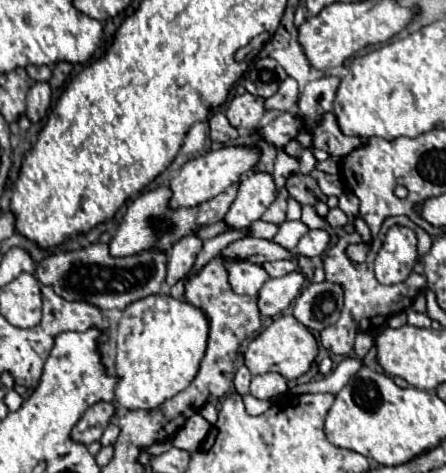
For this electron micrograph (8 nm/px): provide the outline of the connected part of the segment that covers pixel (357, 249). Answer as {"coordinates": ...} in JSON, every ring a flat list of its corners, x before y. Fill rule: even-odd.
{"coordinates":[[360,242,360,244,352,244,352,246,348,246,346,254,350,254,350,260,352,260,352,262,364,262,368,250,370,250,370,246,364,244,364,242]]}

